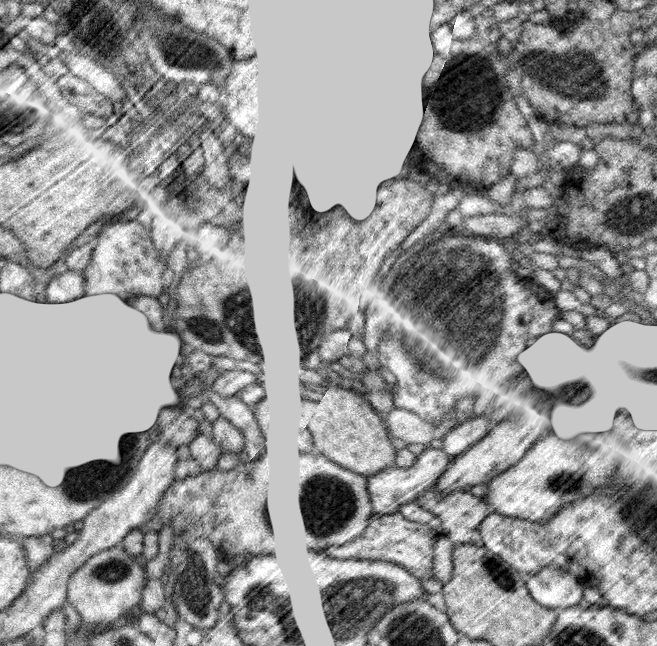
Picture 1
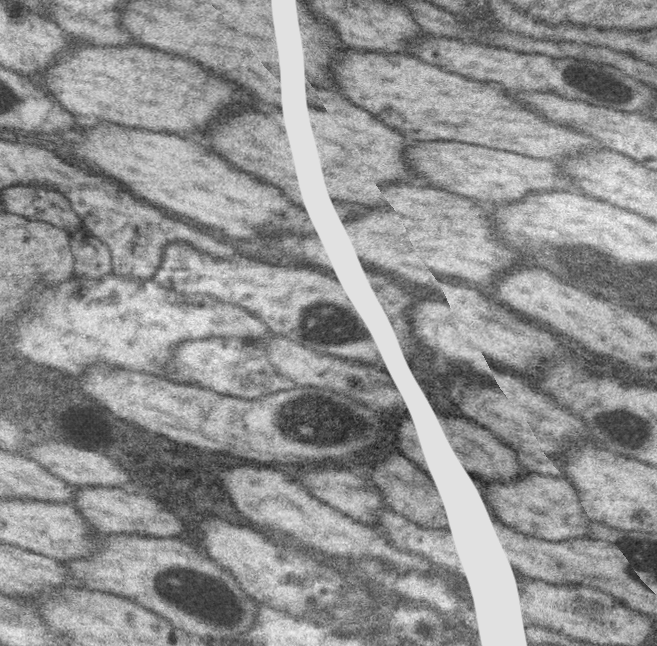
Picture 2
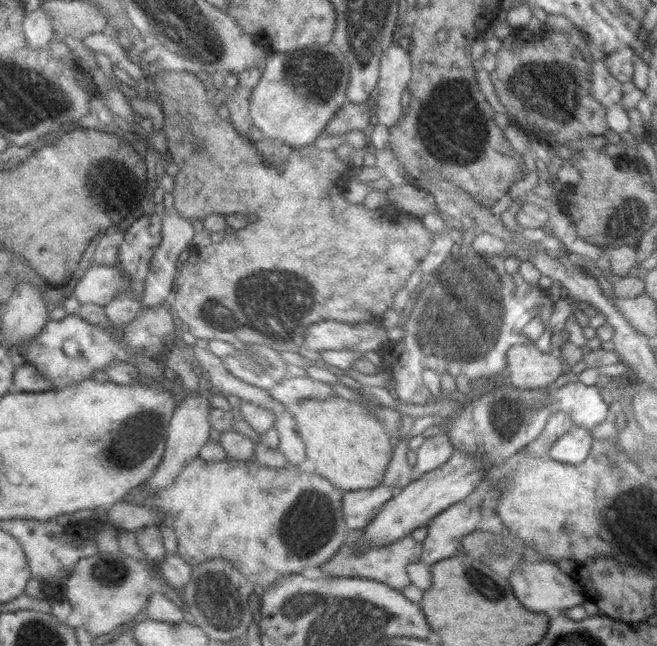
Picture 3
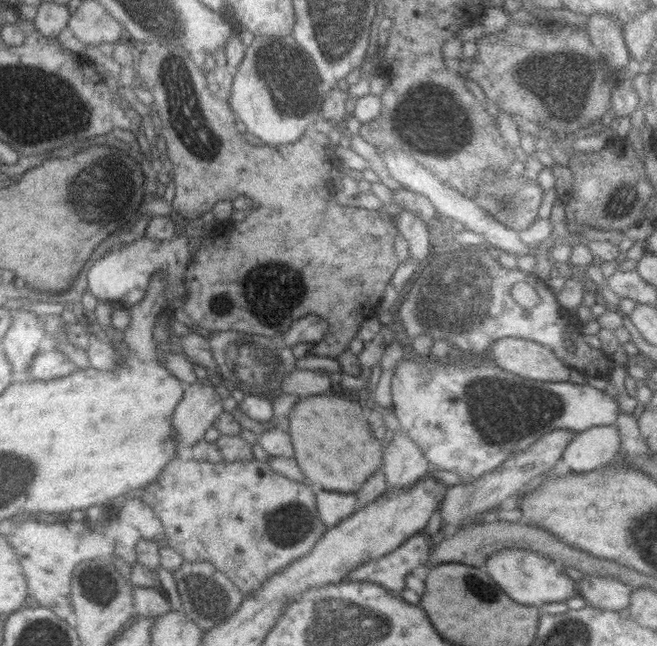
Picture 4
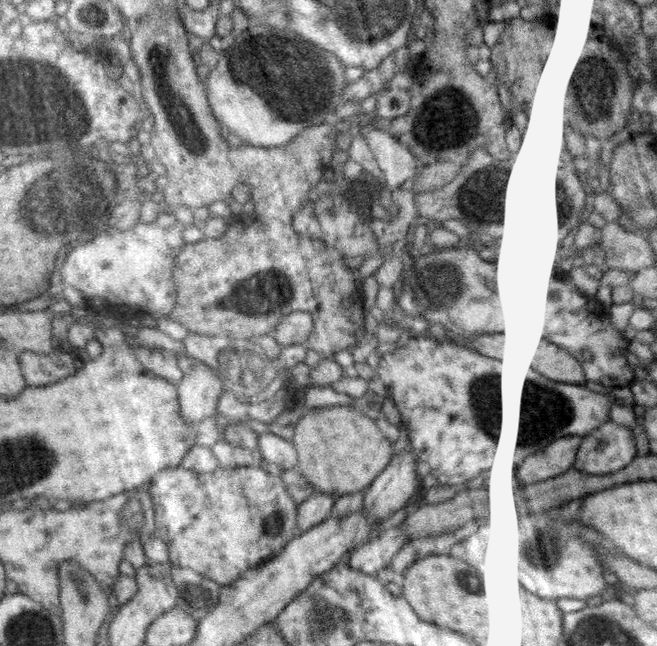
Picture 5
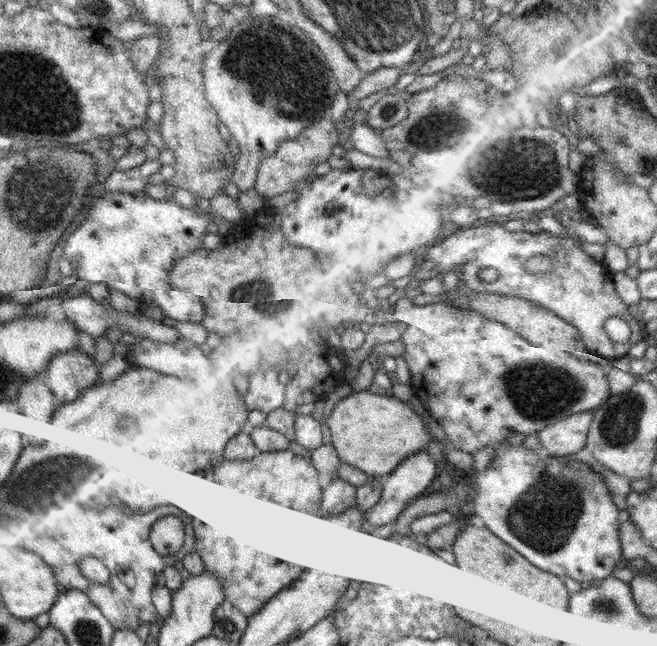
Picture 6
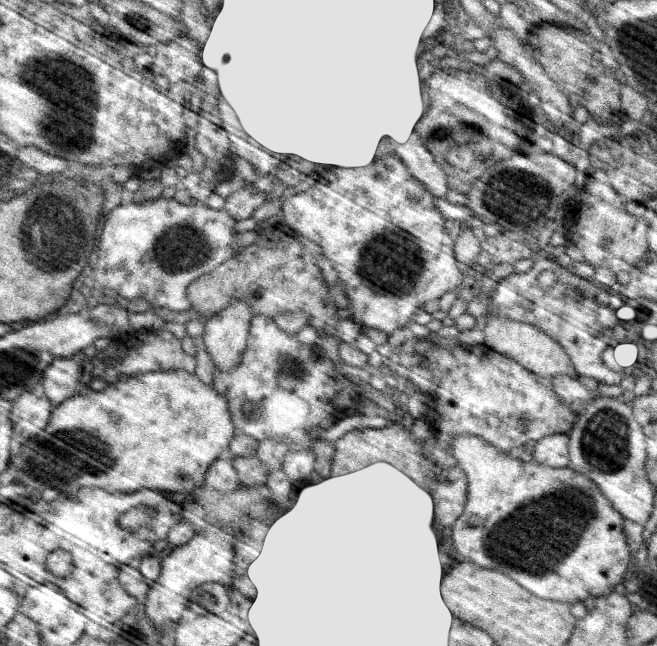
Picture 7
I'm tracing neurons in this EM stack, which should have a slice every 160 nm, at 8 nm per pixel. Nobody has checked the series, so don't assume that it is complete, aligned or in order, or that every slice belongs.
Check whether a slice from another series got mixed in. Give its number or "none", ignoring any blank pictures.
2

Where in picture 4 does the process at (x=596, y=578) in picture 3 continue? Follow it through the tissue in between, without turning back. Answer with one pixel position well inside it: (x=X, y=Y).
(x=604, y=593)

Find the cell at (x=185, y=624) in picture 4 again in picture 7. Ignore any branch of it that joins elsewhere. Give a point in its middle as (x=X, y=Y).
(x=208, y=634)

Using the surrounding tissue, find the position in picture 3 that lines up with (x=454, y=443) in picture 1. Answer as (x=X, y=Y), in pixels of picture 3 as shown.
(x=437, y=446)

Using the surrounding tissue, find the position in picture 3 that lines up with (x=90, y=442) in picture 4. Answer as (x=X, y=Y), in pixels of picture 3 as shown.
(x=92, y=448)

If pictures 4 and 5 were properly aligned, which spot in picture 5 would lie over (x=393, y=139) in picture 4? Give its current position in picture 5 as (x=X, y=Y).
(x=404, y=137)

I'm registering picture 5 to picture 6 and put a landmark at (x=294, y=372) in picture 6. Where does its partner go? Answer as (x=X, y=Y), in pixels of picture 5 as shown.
(x=268, y=390)

